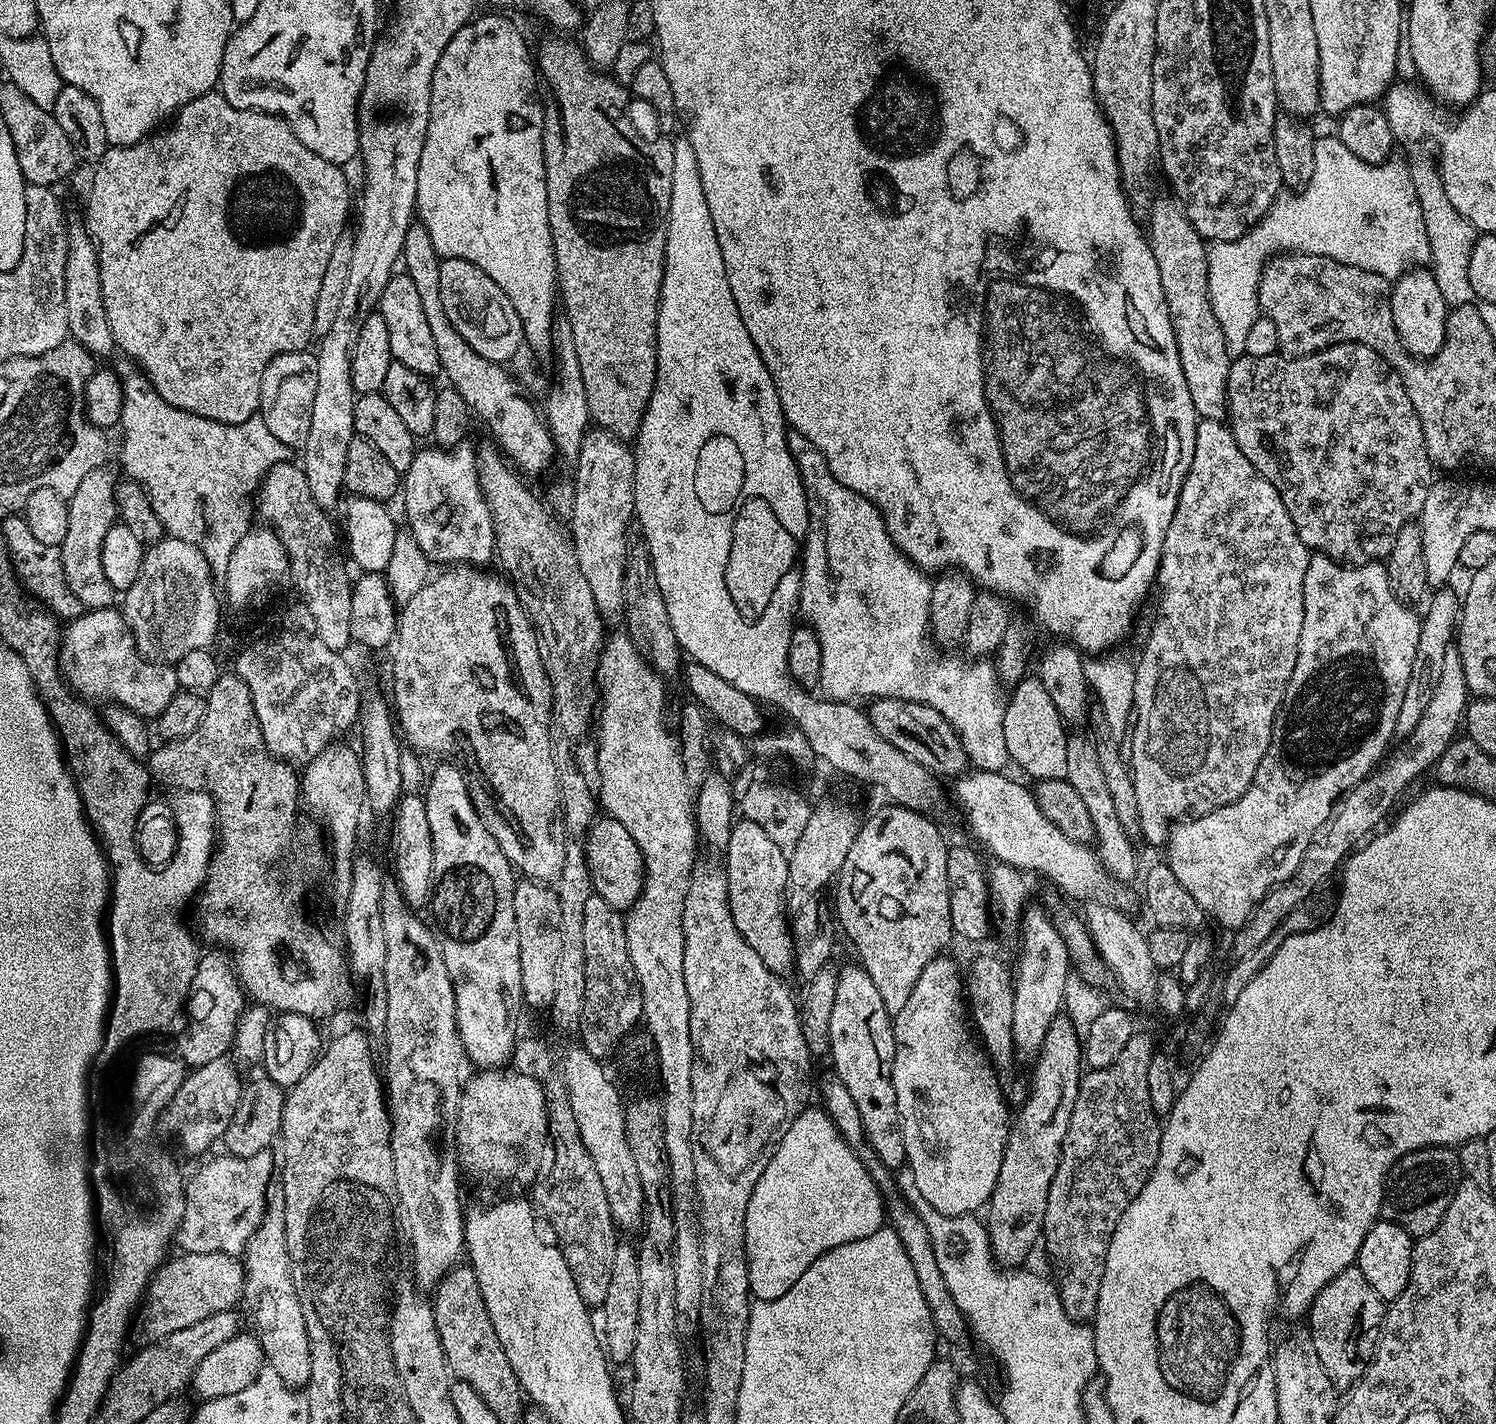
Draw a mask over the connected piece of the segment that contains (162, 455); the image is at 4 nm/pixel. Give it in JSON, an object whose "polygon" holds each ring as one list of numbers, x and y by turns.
{"polygon":[[124,363,128,364,119,365,118,368,120,379,124,382,124,401,122,402,118,428,119,431,124,431,124,441,120,444,120,460,124,463,124,472,128,475,126,477,129,481,139,484,147,492,148,499,152,501,152,509,156,519,163,526,165,533,178,538,182,542,190,542,190,546,198,546,198,550,202,550,202,554,206,558,206,562,211,566,213,573,223,574,228,570,230,554,234,554,238,542,242,542,242,538,250,527,250,521,248,521,247,516,248,508,250,512,250,497,259,489,260,483,264,481,264,475,270,469,285,463,289,459,290,449,288,445,278,442,278,438,274,438,274,434,270,434,270,426,266,426,266,422,259,414,250,417,250,419,241,424,223,424,222,422,214,422,210,418,202,418,193,412,175,408,173,404,166,402,152,389,152,384,148,381,148,377,140,371,135,363]]}

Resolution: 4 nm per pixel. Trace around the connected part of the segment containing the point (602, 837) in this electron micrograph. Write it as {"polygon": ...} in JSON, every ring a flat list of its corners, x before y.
{"polygon":[[611,818,603,819,597,819,590,832,592,841,588,844,588,866,586,865,587,871,592,871,590,884,595,895,610,906,627,910,635,904,644,890,644,855,640,852,638,842,634,842,630,830,626,830,622,822]]}

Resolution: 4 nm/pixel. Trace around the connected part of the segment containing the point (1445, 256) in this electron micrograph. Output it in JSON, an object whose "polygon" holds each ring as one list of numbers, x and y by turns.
{"polygon":[[1414,157,1408,164,1408,173,1414,182,1414,194,1418,194,1418,206,1422,206,1422,222,1426,222,1426,238,1430,242,1430,271,1438,282,1438,290,1442,290,1442,298,1449,306,1472,304,1474,295,1467,268,1478,237,1476,228,1469,220,1462,218,1454,206,1450,206,1450,198,1446,198,1435,159]]}

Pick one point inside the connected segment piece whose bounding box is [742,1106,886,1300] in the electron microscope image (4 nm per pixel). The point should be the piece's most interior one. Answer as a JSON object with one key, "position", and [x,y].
{"position":[815,1194]}

